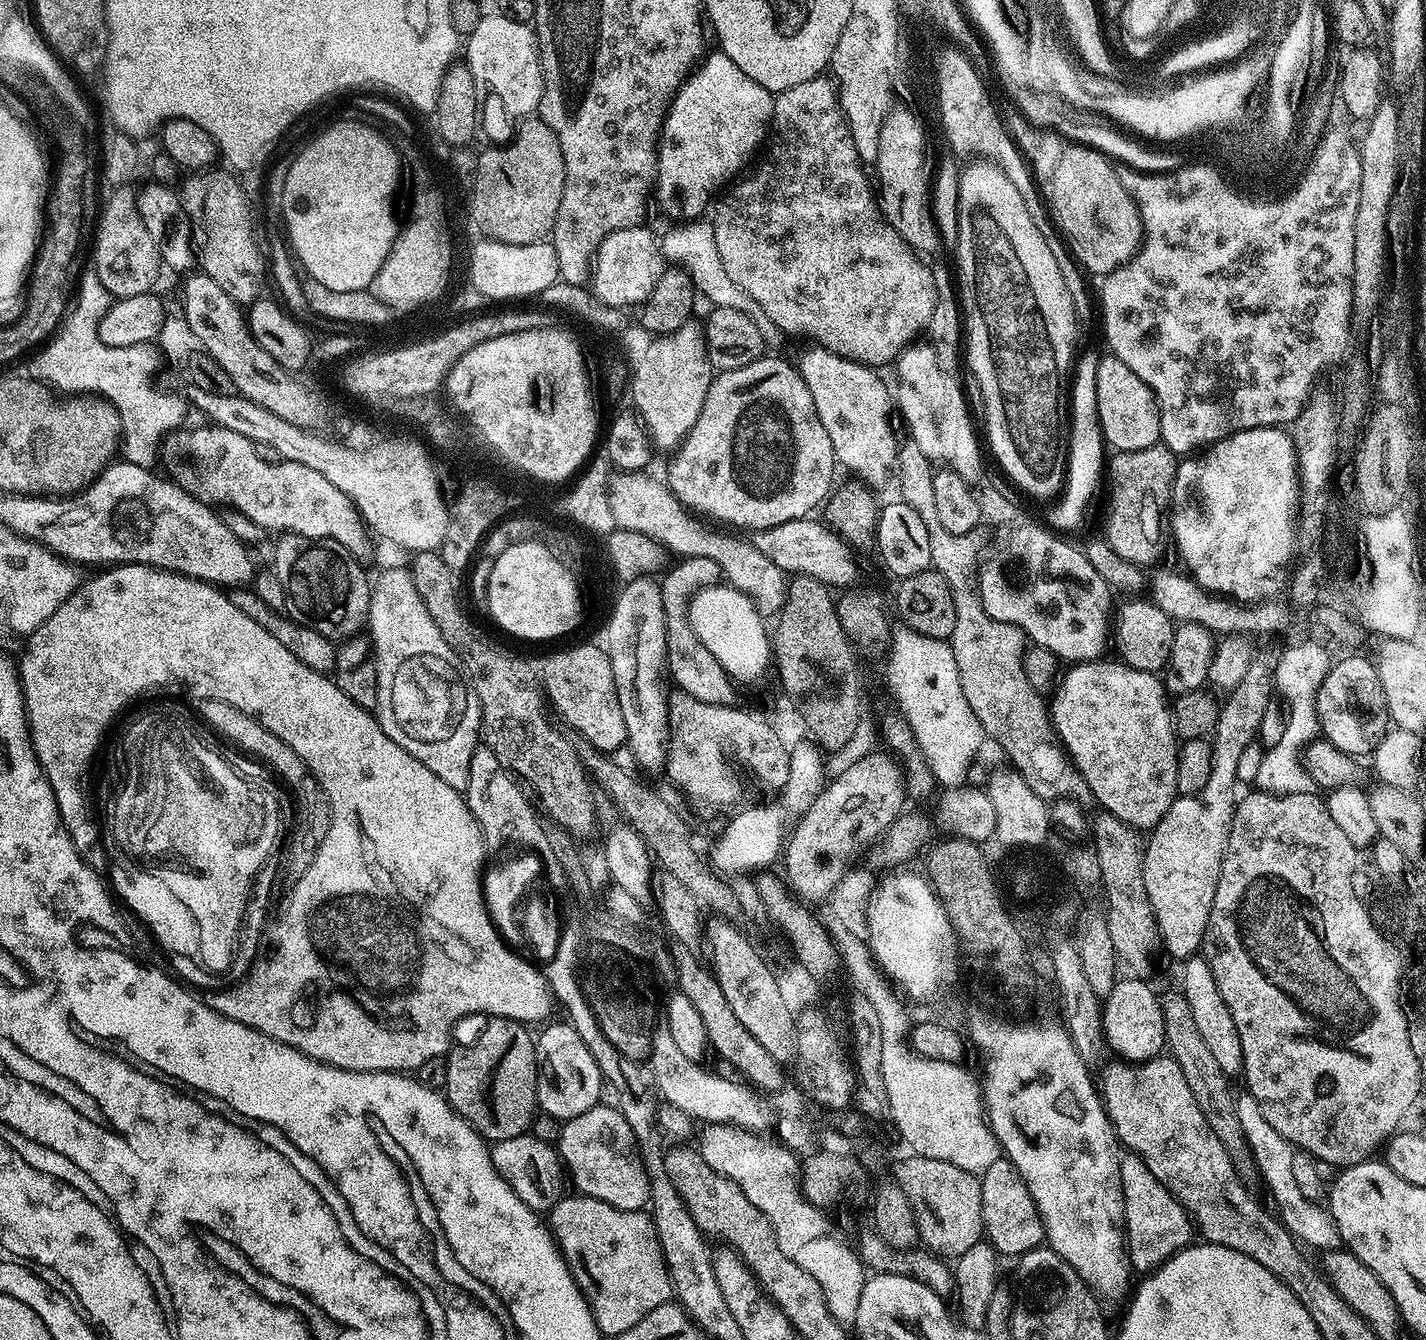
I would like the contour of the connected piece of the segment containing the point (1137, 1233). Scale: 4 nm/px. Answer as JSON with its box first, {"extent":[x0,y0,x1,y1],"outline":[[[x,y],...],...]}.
{"extent":[1120,1156,1194,1273],"outline":[[[1120,1156],[1120,1177],[1124,1191],[1124,1230],[1128,1262],[1137,1273],[1155,1272],[1174,1253],[1189,1247],[1194,1240],[1194,1223],[1172,1191],[1158,1180],[1141,1156]]]}

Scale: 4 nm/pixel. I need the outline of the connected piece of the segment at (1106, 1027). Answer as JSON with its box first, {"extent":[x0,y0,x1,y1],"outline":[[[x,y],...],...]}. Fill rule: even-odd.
{"extent":[1103,979,1165,1062],"outline":[[[1117,979],[1103,1001],[1103,1036],[1107,1047],[1117,1052],[1124,1062],[1153,1060],[1165,1051],[1164,1011],[1160,1009],[1161,997],[1145,980]]]}

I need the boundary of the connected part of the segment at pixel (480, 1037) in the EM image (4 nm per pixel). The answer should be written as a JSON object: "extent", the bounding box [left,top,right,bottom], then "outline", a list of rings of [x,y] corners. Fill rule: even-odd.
{"extent":[443,1016,538,1142],"outline":[[[493,1016],[488,1024],[476,1036],[473,1044],[465,1048],[453,1047],[447,1053],[446,1082],[443,1091],[448,1103],[475,1132],[483,1136],[485,1141],[495,1142],[523,1136],[531,1129],[532,1121],[538,1115],[536,1102],[536,1041],[533,1033],[528,1033],[519,1020],[507,1020],[501,1016]]]}

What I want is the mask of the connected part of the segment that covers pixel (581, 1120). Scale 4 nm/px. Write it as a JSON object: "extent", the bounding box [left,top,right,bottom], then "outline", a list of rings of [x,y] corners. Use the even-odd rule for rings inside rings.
{"extent":[558,1103,649,1212],"outline":[[[599,1103],[586,1110],[586,1114],[563,1121],[558,1151],[571,1187],[573,1184],[579,1195],[610,1202],[610,1206],[618,1206],[618,1210],[635,1212],[649,1203],[649,1182],[635,1136],[618,1108]]]}

